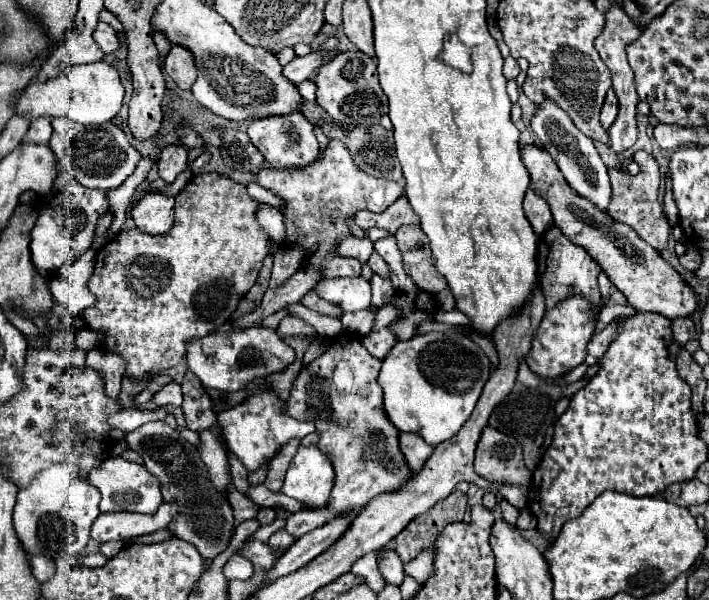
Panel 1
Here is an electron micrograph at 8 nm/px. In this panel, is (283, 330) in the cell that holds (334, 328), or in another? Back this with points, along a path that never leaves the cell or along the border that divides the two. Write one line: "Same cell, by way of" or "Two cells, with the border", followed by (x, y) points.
Two cells, with the border (289, 315), (299, 316), (308, 324), (311, 324), (316, 329), (317, 333)

